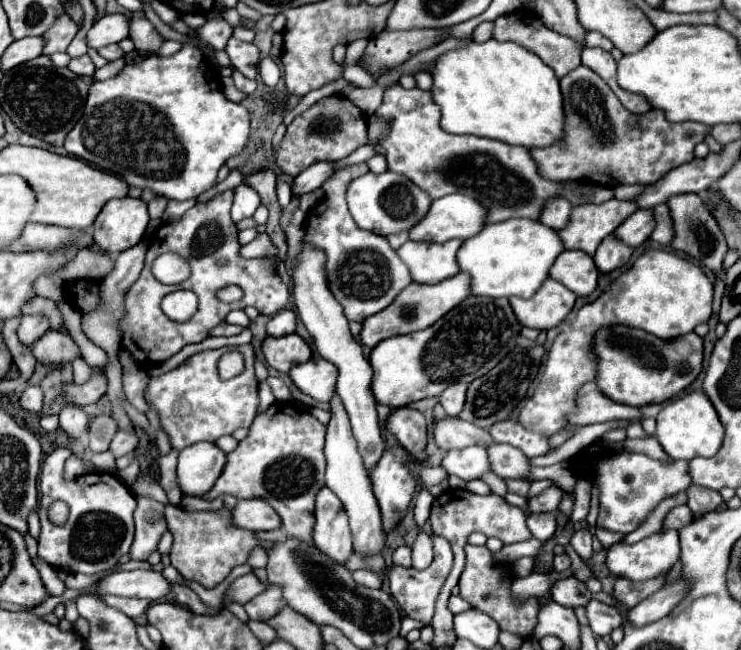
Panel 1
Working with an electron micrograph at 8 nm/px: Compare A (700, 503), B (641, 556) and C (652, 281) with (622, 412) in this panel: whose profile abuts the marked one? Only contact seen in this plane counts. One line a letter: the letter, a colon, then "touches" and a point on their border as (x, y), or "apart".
A: apart
B: apart
C: touches (576, 400)

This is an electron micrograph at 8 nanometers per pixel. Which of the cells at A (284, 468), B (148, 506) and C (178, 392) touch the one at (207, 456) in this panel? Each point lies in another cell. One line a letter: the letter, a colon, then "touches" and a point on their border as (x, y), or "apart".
A: touches (218, 478)
B: apart
C: touches (196, 442)

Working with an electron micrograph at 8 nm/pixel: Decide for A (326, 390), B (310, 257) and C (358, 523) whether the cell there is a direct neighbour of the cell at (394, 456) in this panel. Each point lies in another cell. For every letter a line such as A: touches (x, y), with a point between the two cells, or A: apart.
A: apart
B: touches (379, 459)
C: touches (377, 503)

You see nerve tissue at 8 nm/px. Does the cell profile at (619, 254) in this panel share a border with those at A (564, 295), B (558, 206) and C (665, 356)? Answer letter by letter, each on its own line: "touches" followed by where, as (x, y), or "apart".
A: apart
B: apart
C: apart

